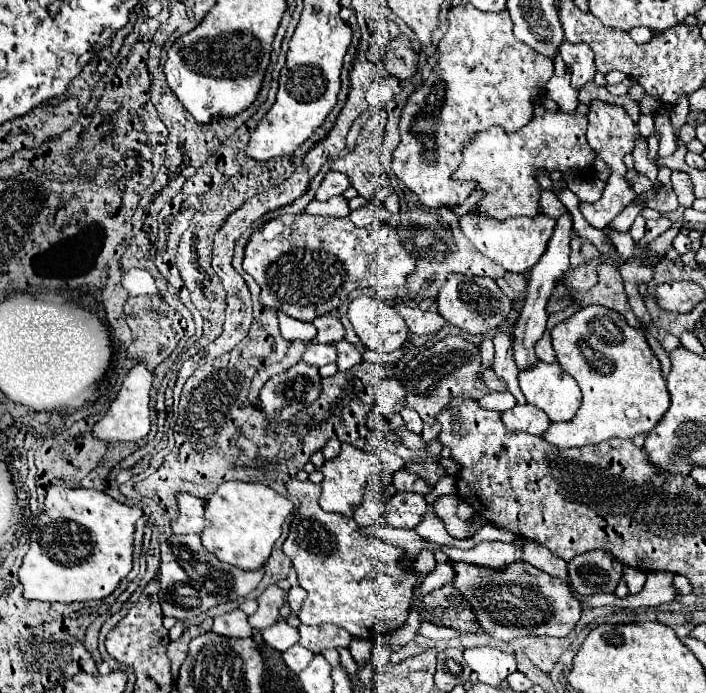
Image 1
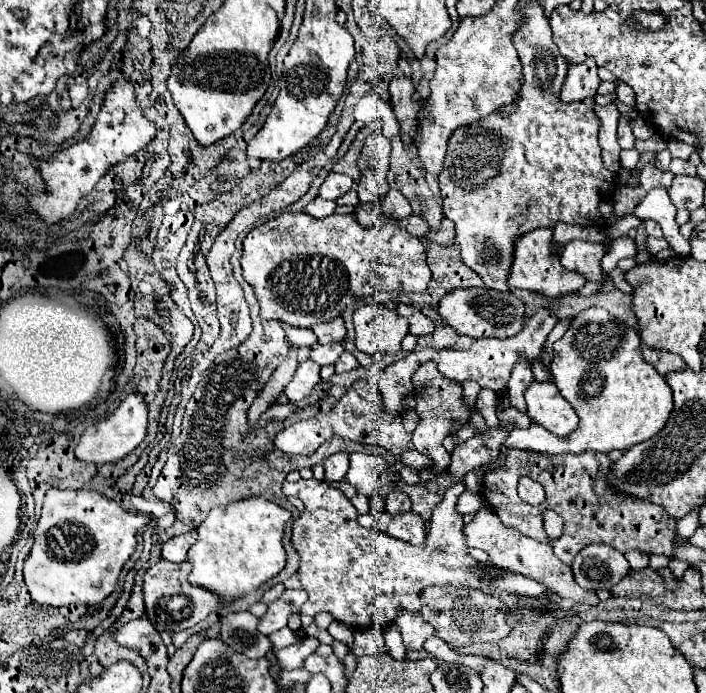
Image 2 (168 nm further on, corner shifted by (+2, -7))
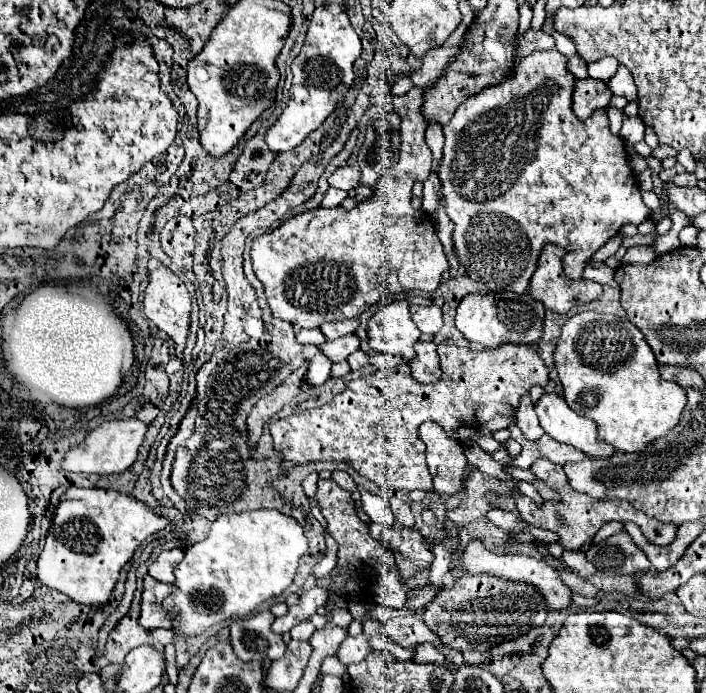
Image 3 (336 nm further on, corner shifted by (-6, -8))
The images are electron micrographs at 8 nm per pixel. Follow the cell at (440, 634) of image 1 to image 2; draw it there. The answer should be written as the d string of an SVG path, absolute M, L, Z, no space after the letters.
M402 609L396 625L402 631L402 639L404 639L406 649L422 649L422 643L430 635L434 635L434 629L430 625L426 625L426 621L420 617L420 613L406 613Z

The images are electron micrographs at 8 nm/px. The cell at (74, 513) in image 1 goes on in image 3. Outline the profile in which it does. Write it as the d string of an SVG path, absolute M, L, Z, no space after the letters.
M68 488L56 508L44 550L38 558L36 576L50 590L66 594L80 604L102 604L118 582L120 570L136 548L170 520L150 512L142 502L116 490Z

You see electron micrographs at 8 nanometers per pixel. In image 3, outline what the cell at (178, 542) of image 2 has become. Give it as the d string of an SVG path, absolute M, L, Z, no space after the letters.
M184 548L166 550L166 552L162 552L162 554L158 556L156 562L150 564L148 574L154 576L154 578L160 580L160 582L174 582L174 580L176 580L174 572L176 572L178 564L182 562L182 558L184 558Z

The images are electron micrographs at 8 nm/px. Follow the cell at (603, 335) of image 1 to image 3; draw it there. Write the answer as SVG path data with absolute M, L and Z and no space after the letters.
M598 312L572 316L562 328L554 364L568 406L592 418L598 426L598 438L618 452L640 452L648 442L666 436L686 406L684 388L658 374L648 342L626 318Z

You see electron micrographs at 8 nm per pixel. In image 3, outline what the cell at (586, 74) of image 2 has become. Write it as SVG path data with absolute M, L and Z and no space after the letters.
M582 78L576 80L574 88L574 104L572 110L578 118L588 118L592 110L596 108L606 108L612 98L612 92L604 80L594 80L594 78Z

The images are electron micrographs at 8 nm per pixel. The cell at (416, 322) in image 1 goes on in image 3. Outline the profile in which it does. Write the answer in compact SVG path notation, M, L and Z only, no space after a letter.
M410 306L410 314L420 332L438 334L442 328L442 310L438 306Z

